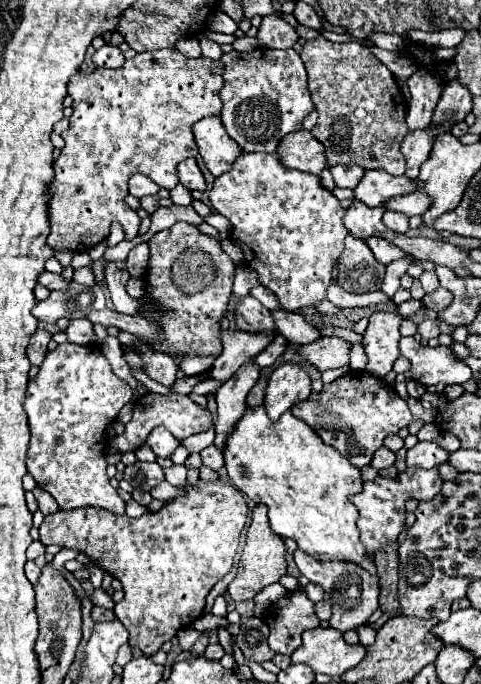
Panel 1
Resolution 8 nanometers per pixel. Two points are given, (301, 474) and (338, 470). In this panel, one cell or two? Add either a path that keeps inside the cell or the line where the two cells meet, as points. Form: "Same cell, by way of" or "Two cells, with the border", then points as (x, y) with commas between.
Same cell, by way of (319, 481)

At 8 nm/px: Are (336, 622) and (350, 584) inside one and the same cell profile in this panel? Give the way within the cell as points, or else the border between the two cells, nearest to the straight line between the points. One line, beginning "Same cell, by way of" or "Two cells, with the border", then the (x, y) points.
Same cell, by way of (342, 601)

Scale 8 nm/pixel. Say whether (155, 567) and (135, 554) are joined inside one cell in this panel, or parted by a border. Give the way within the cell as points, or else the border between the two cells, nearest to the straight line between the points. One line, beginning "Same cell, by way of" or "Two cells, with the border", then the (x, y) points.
Same cell, by way of (155, 569), (149, 575)

